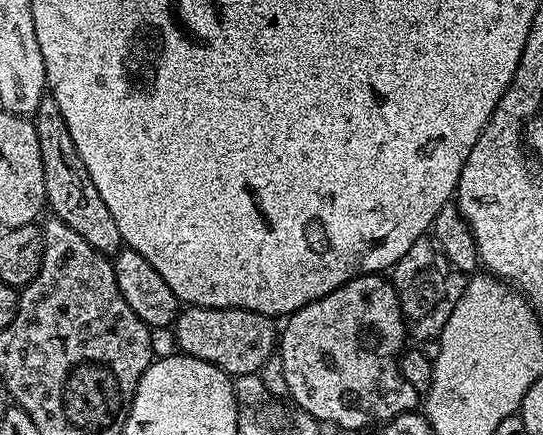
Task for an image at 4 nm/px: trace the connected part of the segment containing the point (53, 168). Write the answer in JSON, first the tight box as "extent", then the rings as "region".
{"extent":[31,96,123,254],"region":[[[51,96],[42,98],[31,121],[39,136],[39,152],[43,156],[45,200],[52,217],[63,220],[67,228],[79,232],[79,236],[83,236],[83,240],[87,240],[87,244],[91,244],[91,248],[95,248],[101,254],[116,254],[122,249],[123,243],[119,227],[115,224],[115,216],[111,216],[111,208],[103,204],[99,188],[91,184],[91,176],[87,168],[83,168],[83,160],[79,160],[75,140],[71,140],[71,132],[67,132],[67,120],[63,120],[63,112],[59,112],[59,104],[55,104]]]}

